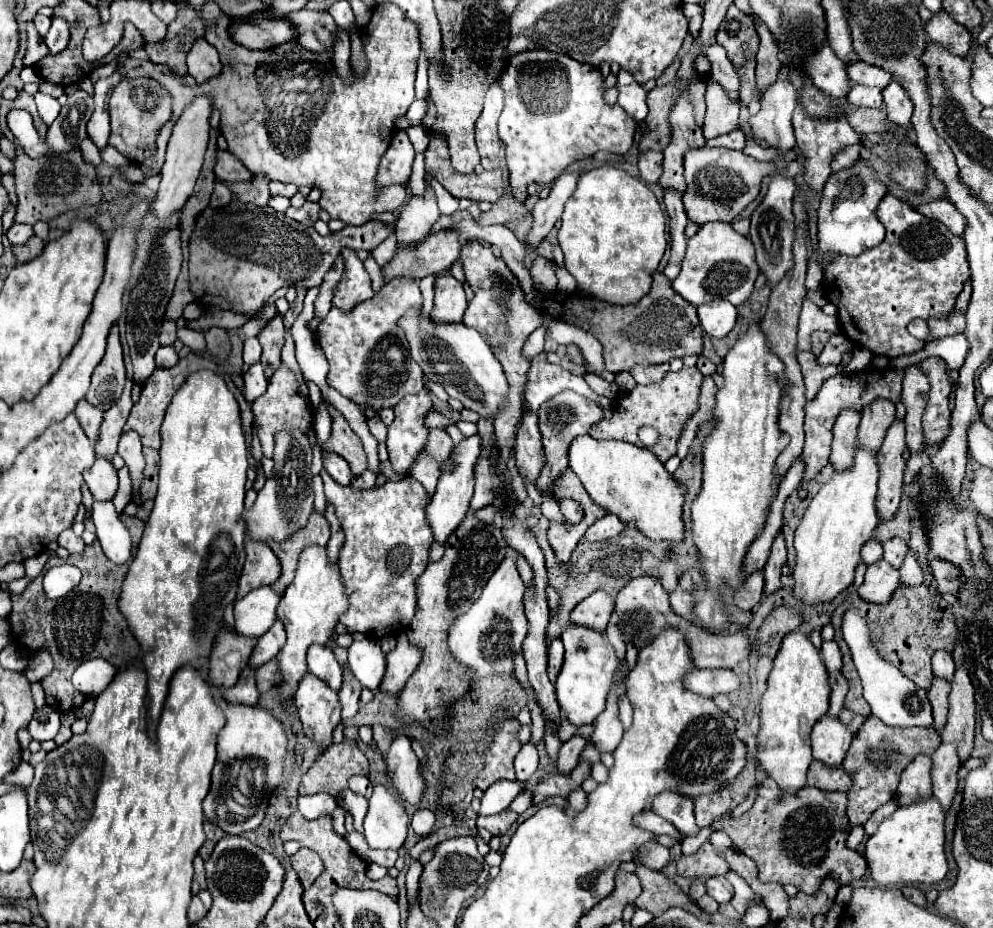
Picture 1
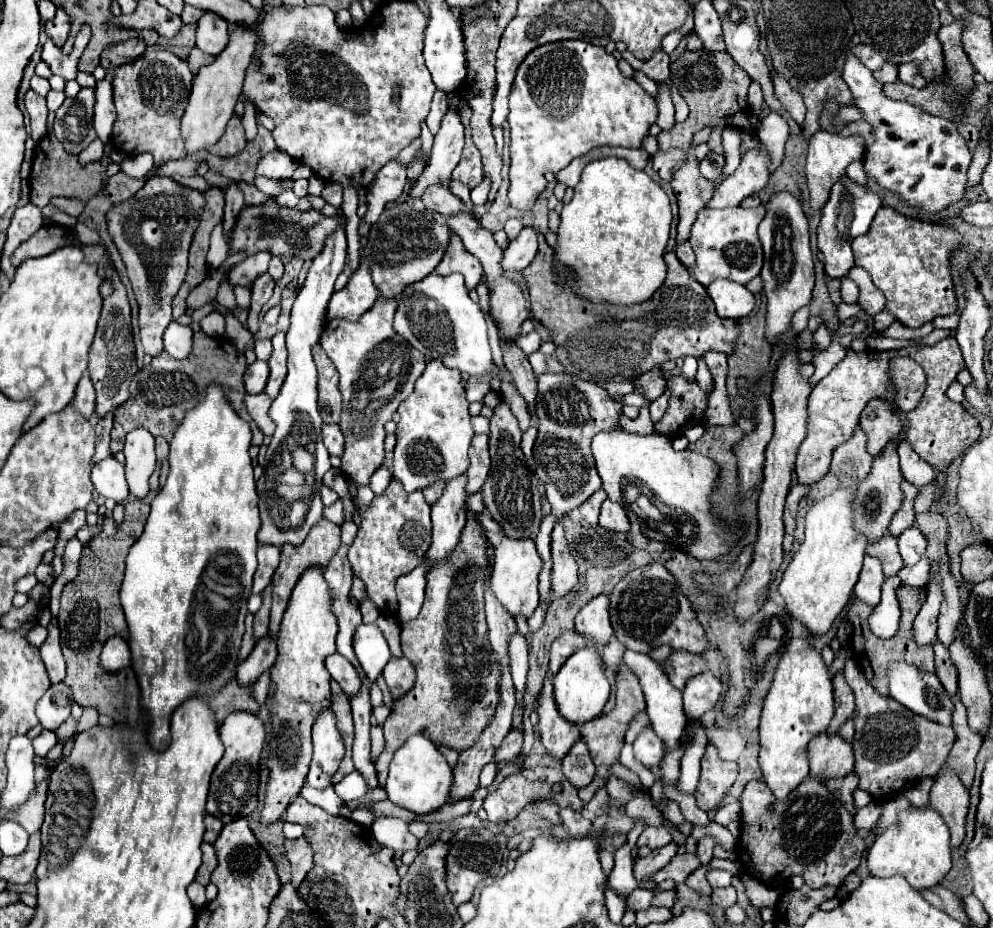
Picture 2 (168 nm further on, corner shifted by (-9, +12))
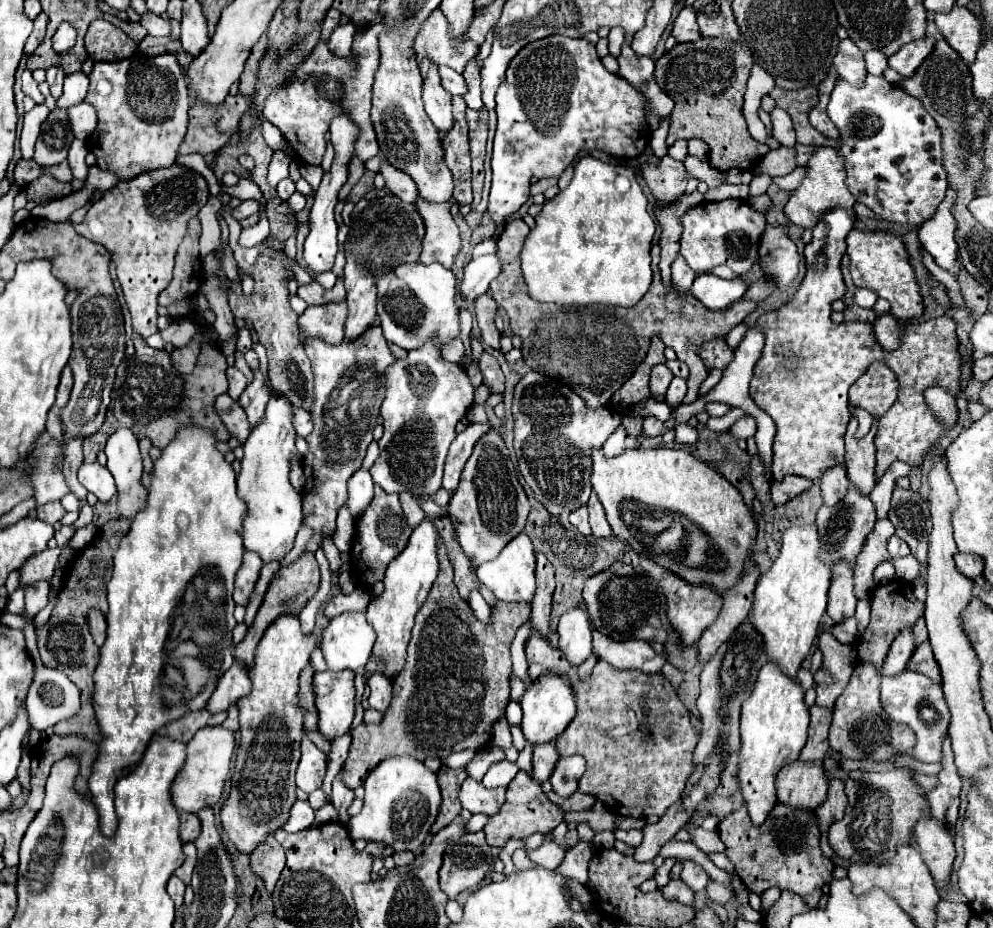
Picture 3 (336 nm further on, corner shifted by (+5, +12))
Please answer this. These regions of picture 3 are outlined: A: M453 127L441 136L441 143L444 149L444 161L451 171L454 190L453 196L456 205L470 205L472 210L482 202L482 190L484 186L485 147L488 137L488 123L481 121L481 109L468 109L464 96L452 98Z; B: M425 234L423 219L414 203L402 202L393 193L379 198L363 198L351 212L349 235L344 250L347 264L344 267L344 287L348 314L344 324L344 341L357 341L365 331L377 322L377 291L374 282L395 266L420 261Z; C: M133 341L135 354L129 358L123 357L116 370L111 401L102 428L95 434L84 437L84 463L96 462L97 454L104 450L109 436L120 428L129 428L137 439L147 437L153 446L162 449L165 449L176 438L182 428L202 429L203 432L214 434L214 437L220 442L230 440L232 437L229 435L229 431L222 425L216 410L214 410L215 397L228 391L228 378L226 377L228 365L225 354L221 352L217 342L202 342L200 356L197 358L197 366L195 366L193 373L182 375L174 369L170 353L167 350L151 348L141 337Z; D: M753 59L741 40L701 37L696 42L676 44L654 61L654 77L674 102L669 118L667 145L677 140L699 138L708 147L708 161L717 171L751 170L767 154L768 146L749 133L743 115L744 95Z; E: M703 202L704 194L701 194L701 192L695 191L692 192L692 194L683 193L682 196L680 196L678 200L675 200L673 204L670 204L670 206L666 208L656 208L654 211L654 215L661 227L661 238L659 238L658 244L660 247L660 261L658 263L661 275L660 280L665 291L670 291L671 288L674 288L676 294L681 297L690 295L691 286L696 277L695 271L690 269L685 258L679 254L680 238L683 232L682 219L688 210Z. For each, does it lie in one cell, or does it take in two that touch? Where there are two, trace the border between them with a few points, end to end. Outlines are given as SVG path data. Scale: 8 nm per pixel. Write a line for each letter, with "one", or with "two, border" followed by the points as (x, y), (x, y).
A: two, border (467, 108), (465, 116), (467, 118), (469, 154), (471, 159), (472, 199), (470, 205)
B: one
C: one
D: one
E: two, border (679, 254), (671, 265), (672, 287)

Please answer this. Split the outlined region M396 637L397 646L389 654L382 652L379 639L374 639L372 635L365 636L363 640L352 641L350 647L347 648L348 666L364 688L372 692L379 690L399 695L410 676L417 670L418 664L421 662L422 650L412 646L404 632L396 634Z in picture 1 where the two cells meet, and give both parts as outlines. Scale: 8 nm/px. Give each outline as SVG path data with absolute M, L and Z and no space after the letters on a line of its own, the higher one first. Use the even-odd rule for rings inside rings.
M404 632L396 634L396 637L395 650L385 654L386 672L378 690L399 695L410 676L417 670L421 662L422 650L412 646Z
M372 635L363 640L354 640L347 648L348 666L364 688L375 692L386 672L385 653L379 639Z

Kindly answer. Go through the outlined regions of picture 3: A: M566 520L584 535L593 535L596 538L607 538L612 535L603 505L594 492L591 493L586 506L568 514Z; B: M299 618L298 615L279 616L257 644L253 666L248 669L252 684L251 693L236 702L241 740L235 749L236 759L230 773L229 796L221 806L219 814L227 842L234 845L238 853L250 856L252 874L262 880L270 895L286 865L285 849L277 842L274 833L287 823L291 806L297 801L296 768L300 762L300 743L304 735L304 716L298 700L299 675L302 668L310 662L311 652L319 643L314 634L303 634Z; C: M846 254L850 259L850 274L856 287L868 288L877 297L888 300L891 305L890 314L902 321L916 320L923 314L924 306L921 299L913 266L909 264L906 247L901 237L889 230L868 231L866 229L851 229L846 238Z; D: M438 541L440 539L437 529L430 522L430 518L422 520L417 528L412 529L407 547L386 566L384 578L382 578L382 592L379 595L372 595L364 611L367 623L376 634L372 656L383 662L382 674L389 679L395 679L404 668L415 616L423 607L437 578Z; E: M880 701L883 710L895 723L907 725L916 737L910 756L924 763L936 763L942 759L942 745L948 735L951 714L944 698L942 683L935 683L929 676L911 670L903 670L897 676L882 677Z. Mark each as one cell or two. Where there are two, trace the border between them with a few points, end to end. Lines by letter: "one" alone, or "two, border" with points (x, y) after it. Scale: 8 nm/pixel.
A: two, border (586, 506), (587, 521), (592, 534)
B: two, border (273, 835), (270, 834), (250, 855)
C: one
D: one
E: one

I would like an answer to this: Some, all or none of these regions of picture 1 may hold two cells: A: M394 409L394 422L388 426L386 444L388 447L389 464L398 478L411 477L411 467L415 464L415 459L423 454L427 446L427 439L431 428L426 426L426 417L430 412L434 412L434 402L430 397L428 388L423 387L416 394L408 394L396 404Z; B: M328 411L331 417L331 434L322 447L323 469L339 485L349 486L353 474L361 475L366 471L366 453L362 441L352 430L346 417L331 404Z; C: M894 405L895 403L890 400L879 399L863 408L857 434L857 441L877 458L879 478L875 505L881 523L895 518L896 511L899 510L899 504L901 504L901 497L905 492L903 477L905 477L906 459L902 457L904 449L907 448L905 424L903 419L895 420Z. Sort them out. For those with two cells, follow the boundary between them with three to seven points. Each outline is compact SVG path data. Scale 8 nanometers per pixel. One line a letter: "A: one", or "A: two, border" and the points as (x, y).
A: one
B: two, border (323, 451), (337, 453), (353, 473)
C: two, border (895, 421), (885, 431), (875, 454)

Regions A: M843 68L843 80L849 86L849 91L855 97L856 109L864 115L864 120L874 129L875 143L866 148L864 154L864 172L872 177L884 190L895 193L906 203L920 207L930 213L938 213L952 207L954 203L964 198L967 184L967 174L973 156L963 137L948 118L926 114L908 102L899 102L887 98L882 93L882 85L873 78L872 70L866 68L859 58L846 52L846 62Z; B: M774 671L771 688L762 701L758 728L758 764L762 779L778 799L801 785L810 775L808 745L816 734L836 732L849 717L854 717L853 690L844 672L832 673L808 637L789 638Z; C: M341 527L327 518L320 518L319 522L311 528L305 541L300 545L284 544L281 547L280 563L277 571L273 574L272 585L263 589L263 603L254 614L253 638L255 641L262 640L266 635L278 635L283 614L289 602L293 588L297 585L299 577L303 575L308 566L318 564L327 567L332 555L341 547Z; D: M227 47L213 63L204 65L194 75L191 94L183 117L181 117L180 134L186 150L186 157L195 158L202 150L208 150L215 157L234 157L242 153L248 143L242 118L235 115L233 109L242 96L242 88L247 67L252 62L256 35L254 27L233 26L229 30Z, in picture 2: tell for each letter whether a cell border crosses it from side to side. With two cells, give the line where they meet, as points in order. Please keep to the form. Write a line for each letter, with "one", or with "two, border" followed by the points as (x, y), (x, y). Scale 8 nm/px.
A: one
B: two, border (833, 674), (831, 677), (833, 682), (833, 712), (826, 728), (827, 730)
C: two, border (272, 585), (270, 610), (268, 634)
D: two, border (234, 115), (226, 123), (220, 138), (206, 149)

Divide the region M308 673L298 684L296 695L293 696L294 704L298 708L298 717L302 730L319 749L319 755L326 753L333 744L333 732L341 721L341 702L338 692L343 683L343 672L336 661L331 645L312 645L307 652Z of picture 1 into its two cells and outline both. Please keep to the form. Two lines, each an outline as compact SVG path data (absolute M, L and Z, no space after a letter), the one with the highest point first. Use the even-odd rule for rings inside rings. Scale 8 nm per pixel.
M312 645L307 652L308 673L325 682L329 688L339 692L343 683L343 672L336 661L331 645Z
M306 673L298 684L294 704L302 730L319 749L319 755L326 753L333 744L333 732L341 721L341 702L338 692L329 688L318 677Z

